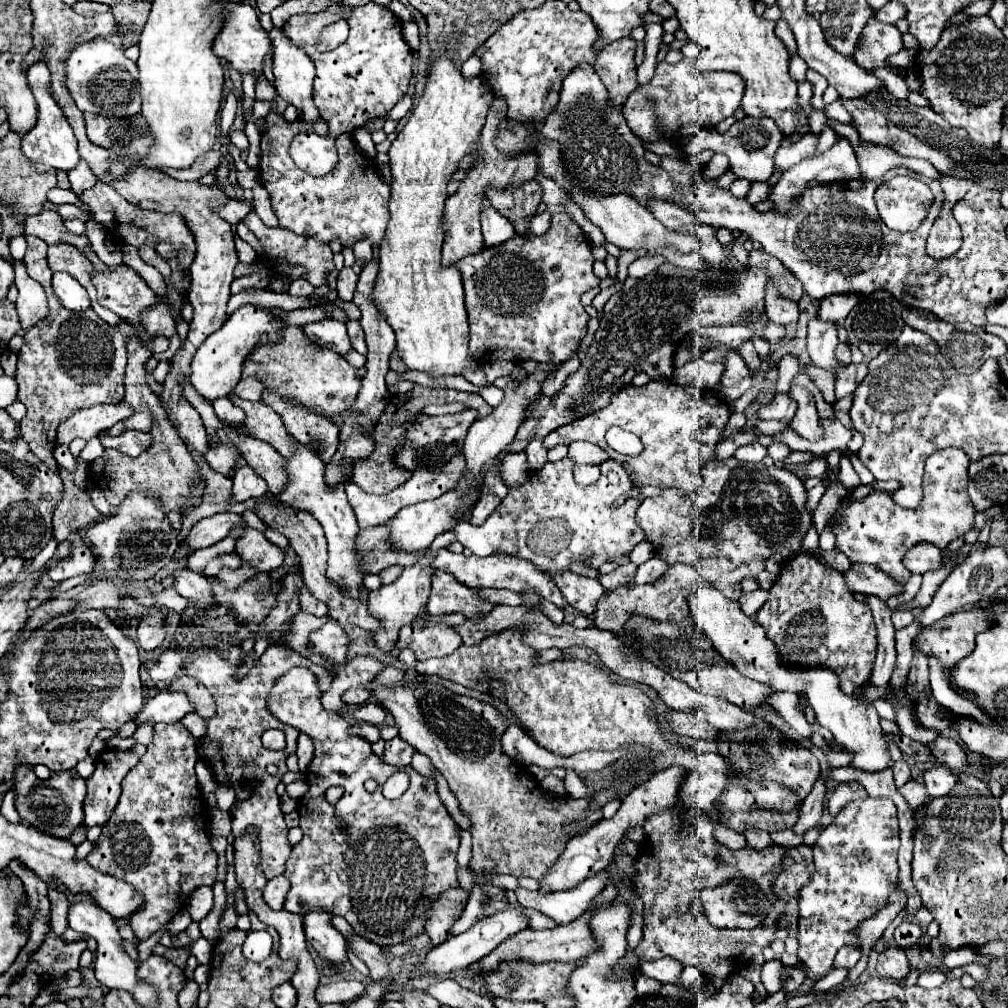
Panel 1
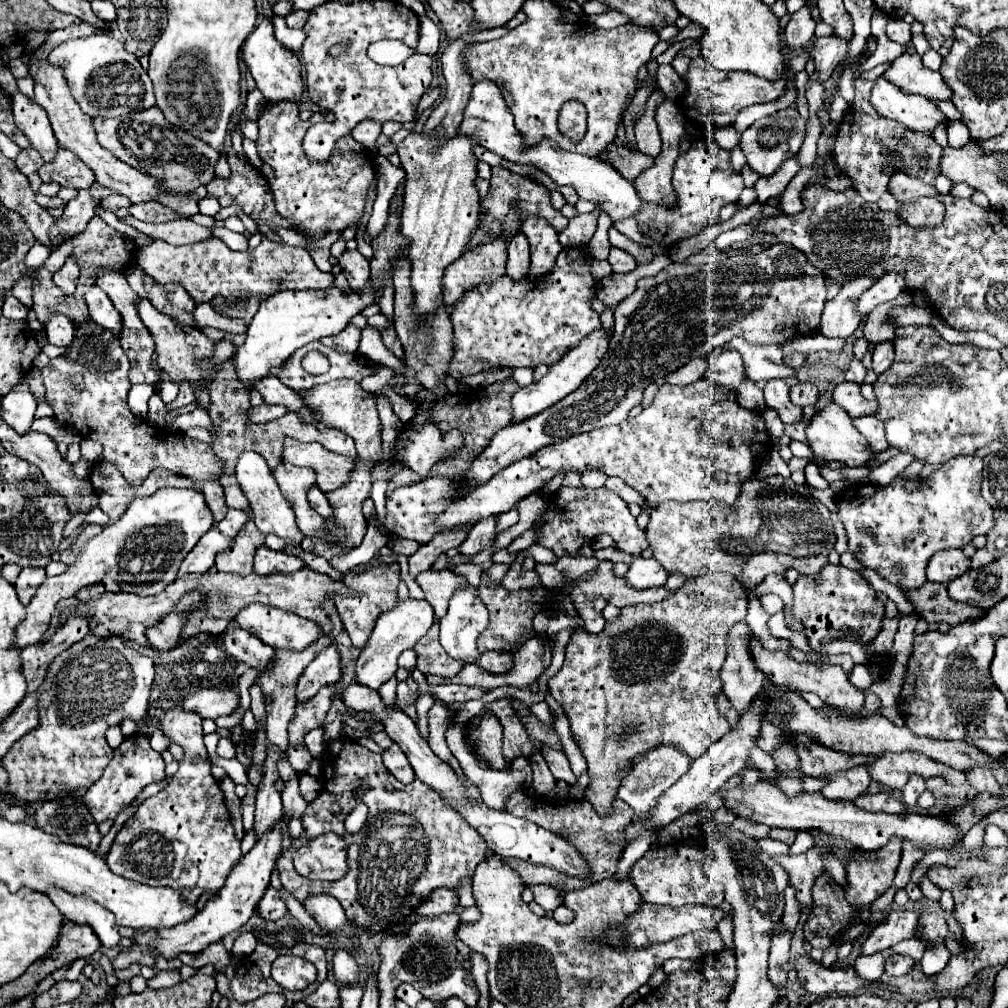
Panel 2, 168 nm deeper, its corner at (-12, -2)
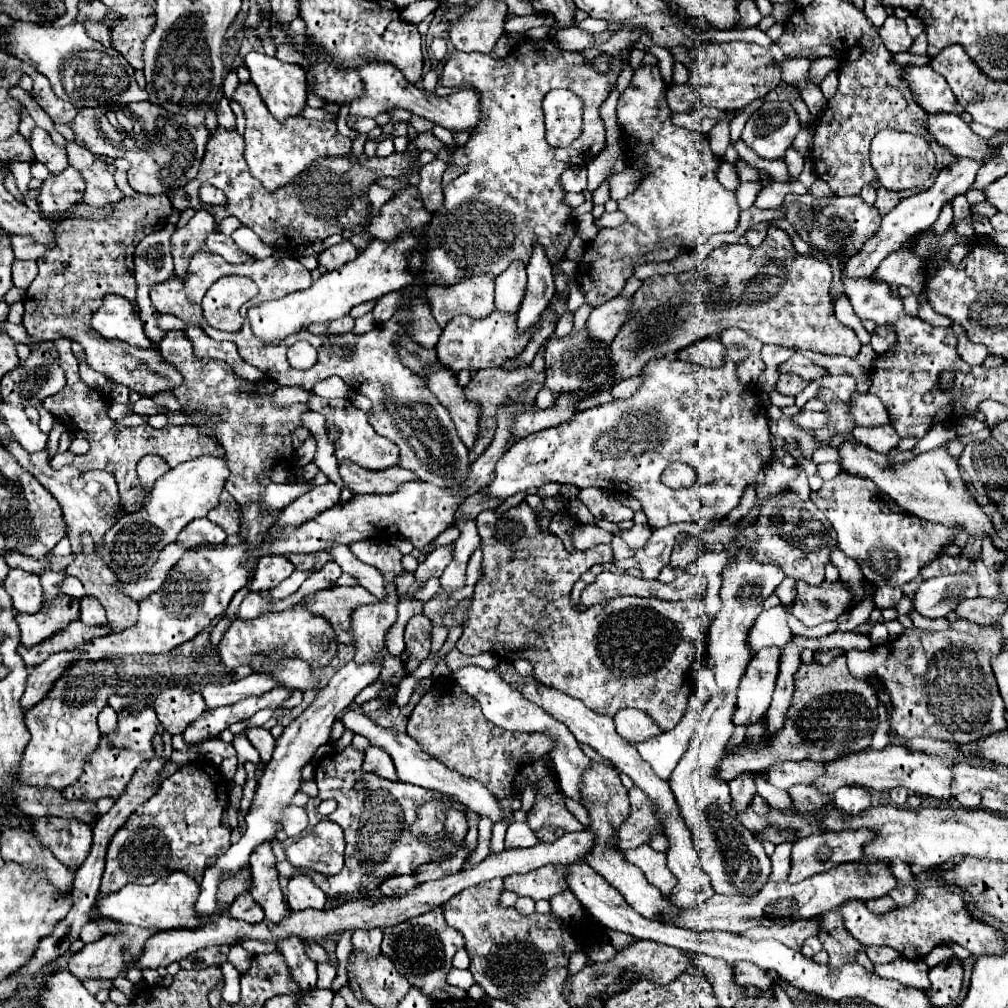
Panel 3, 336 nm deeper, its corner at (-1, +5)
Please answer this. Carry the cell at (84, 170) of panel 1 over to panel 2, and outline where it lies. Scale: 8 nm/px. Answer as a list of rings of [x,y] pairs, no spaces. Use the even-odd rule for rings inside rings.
[[[81,188],[77,198],[65,204],[65,214],[55,224],[55,236],[59,236],[59,232],[65,232],[69,238],[79,234],[85,224],[95,216],[97,206],[99,200],[91,196],[91,188]]]

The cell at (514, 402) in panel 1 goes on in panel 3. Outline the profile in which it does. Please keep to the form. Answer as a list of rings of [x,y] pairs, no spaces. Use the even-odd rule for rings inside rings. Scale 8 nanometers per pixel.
[[[614,297],[612,301],[596,307],[588,317],[588,333],[604,343],[612,343],[620,327],[632,313],[632,301],[628,297]]]

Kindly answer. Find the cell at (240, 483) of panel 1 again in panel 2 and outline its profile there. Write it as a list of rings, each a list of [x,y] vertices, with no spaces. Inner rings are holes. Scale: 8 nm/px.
[[[229,508],[227,516],[225,516],[219,524],[215,524],[215,526],[217,526],[225,536],[235,538],[235,536],[239,534],[239,530],[245,526],[245,522],[249,522],[249,520],[247,520],[249,514],[251,514],[251,508],[249,508],[249,510],[233,510],[233,508]]]

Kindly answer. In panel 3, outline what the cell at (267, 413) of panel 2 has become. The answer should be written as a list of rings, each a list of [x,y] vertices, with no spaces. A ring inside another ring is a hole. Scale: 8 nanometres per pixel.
[[[278,387],[272,397],[278,401],[278,405],[290,405],[290,403],[308,403],[310,391],[300,387]]]

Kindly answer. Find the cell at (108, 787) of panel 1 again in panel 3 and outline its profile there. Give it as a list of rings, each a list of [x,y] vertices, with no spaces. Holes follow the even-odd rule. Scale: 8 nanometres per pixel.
[[[152,707],[140,709],[134,715],[128,713],[126,709],[122,709],[118,713],[118,727],[116,727],[116,731],[112,731],[108,735],[102,735],[100,745],[86,759],[84,773],[80,775],[80,779],[74,785],[68,785],[64,789],[64,797],[70,797],[70,799],[90,799],[90,801],[98,801],[100,797],[118,799],[124,793],[128,781],[132,779],[132,773],[140,767],[140,763],[148,761],[154,755],[152,737],[156,735],[158,723],[160,721],[158,721],[158,717],[156,717]]]

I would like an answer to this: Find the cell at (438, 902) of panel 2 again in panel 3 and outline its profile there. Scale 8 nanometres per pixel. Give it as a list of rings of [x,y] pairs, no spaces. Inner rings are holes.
[[[398,875],[380,885],[380,891],[384,895],[396,895],[396,893],[408,893],[412,887],[416,887],[416,881],[412,875]]]

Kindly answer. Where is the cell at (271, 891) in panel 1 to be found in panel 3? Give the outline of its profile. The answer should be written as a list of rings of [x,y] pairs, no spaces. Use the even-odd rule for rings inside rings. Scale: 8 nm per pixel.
[[[244,895],[244,897],[238,897],[232,907],[228,909],[228,915],[232,919],[240,919],[240,921],[246,921],[250,925],[254,923],[260,923],[264,919],[264,911],[260,909],[260,905],[256,905],[256,901],[252,901],[250,895]]]

